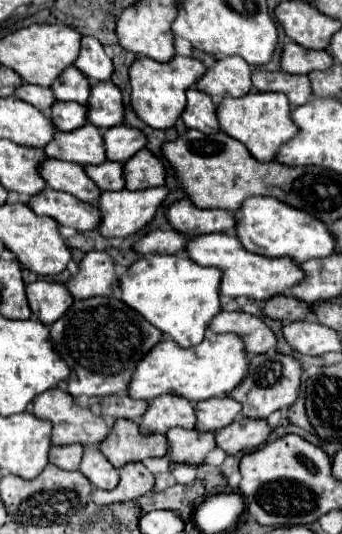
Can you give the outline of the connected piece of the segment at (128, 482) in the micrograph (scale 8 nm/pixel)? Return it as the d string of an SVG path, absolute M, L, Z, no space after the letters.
M129 463L125 467L119 469L119 485L111 491L95 491L93 493L93 501L97 505L109 505L109 503L119 503L119 501L131 501L135 497L147 495L153 485L153 473L149 473L143 463Z

